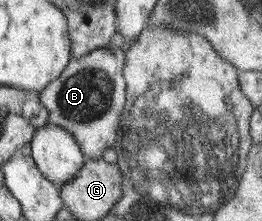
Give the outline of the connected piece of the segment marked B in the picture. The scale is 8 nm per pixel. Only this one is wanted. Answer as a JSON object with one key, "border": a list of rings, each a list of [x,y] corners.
{"border":[[[108,45],[82,58],[72,58],[62,75],[41,92],[42,104],[50,113],[50,125],[67,129],[76,137],[88,159],[100,159],[108,147],[113,147],[122,130],[122,115],[127,106],[127,81],[125,79],[126,52],[117,46]]]}

